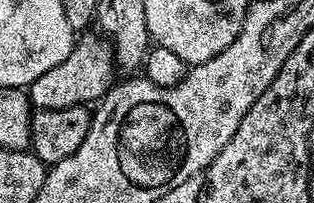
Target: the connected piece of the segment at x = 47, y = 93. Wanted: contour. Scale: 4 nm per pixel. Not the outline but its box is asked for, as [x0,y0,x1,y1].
[26,36,118,110]

